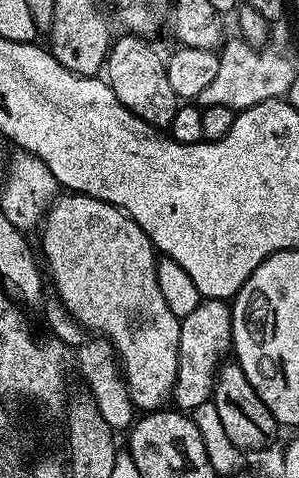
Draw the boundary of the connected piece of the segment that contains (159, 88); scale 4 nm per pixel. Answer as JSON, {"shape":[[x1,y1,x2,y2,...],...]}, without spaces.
{"shape":[[133,34,122,36,113,41,105,62,104,72,109,86,123,106,144,123,156,129,171,127,180,99,170,85,165,59,160,58,145,37]]}

